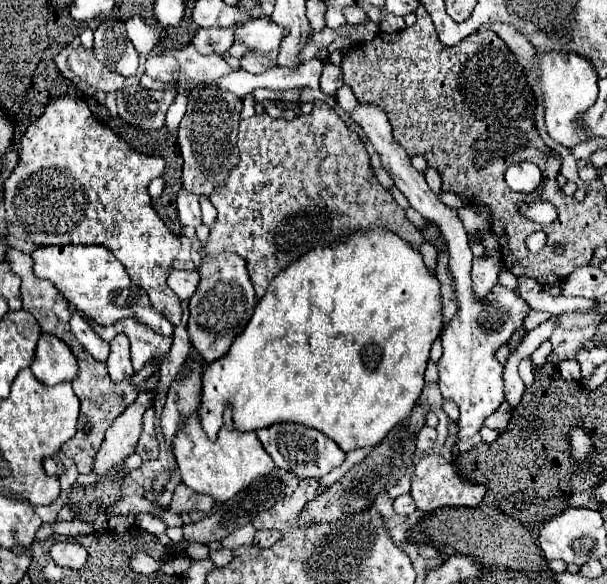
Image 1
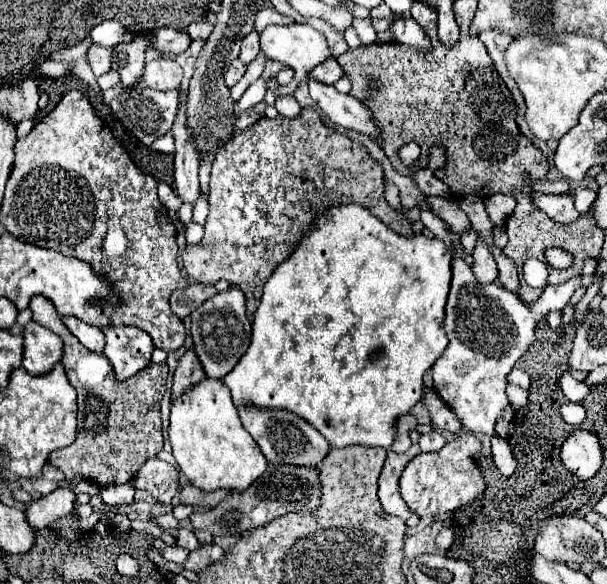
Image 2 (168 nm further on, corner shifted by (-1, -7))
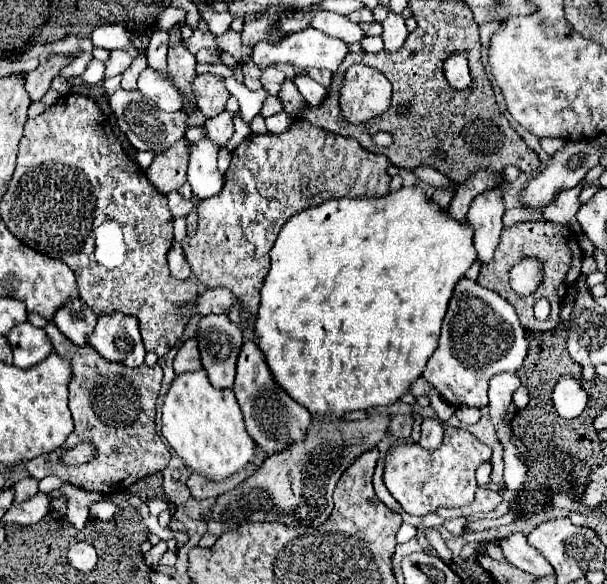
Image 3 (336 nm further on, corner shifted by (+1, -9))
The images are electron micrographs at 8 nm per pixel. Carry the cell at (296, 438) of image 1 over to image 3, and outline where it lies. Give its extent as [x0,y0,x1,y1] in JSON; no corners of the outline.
[233,340,311,454]

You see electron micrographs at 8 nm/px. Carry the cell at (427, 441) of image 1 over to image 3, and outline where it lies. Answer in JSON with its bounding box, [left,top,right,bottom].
[419,418,443,450]

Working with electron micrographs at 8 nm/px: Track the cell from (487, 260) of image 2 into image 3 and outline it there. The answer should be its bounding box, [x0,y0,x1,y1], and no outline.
[467,188,505,262]

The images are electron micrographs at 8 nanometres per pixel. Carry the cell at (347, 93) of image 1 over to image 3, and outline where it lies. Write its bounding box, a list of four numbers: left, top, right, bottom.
[251,28,349,72]

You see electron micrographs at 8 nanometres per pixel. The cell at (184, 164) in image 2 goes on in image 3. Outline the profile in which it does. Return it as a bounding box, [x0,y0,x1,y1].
[169,26,195,102]

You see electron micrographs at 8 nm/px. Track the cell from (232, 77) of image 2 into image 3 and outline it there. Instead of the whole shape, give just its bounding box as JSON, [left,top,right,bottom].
[193,74,229,118]

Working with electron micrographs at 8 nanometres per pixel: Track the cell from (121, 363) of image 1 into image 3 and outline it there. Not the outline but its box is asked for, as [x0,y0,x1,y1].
[87,310,145,368]

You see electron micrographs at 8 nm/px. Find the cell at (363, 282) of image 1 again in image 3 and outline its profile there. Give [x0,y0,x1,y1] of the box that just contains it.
[255,186,477,418]

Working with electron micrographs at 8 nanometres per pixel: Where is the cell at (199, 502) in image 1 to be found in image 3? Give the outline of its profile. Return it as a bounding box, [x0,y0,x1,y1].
[187,444,267,500]

